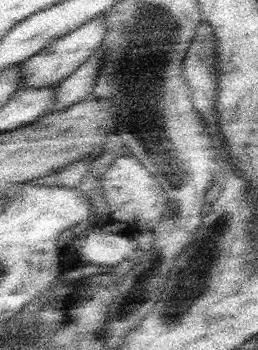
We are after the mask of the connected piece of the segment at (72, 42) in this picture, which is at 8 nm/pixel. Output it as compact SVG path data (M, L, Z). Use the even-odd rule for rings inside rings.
M96 16L75 29L69 34L63 35L54 43L48 44L41 52L29 57L21 64L23 75L22 86L31 88L48 87L59 84L63 79L72 75L94 52L102 45L108 22L104 16Z

